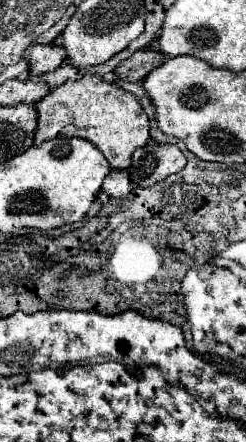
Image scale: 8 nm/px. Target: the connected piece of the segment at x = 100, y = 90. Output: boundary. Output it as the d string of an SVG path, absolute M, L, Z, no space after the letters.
M83 74L79 80L69 80L51 90L37 104L37 112L39 126L35 134L35 144L59 136L79 136L91 140L115 170L129 168L131 154L137 148L145 146L149 140L149 118L135 94L119 88L117 84L105 82L97 74Z

